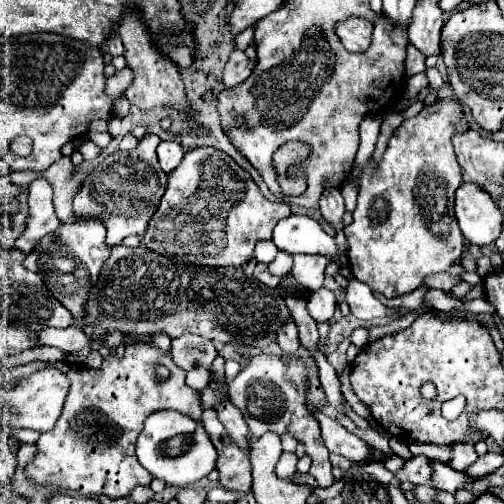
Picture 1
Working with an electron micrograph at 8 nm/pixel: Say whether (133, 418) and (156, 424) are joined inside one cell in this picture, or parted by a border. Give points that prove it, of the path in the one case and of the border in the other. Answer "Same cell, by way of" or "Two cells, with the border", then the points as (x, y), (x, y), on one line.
Two cells, with the border (136, 448), (137, 439), (141, 431), (143, 431), (144, 422), (149, 415), (162, 410), (173, 410), (182, 413)

